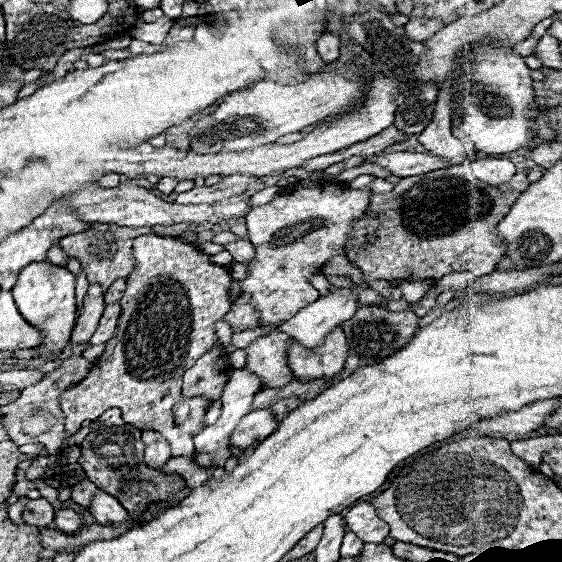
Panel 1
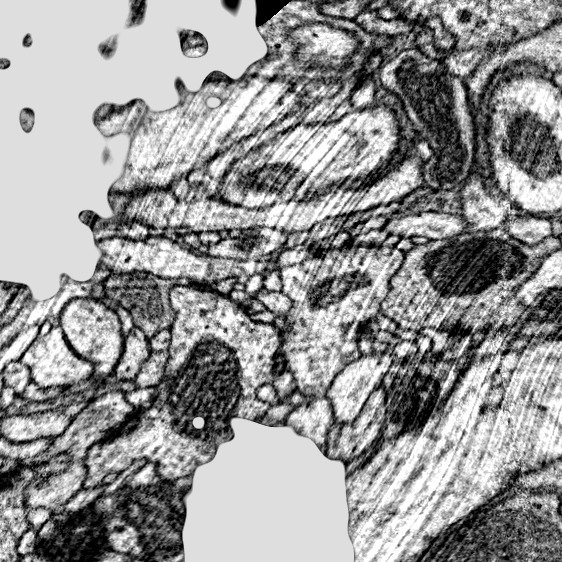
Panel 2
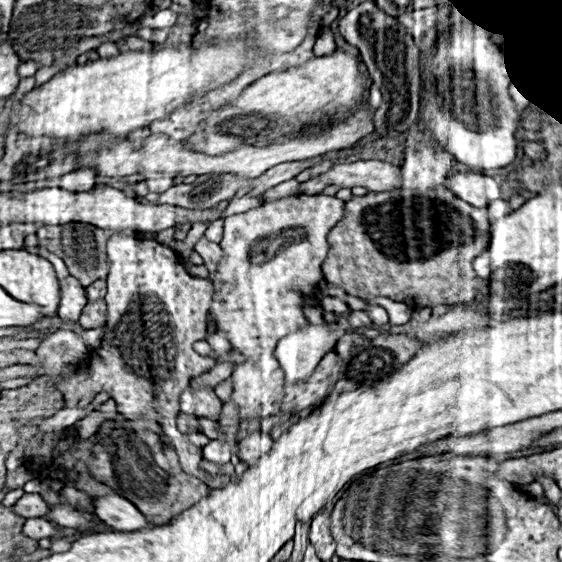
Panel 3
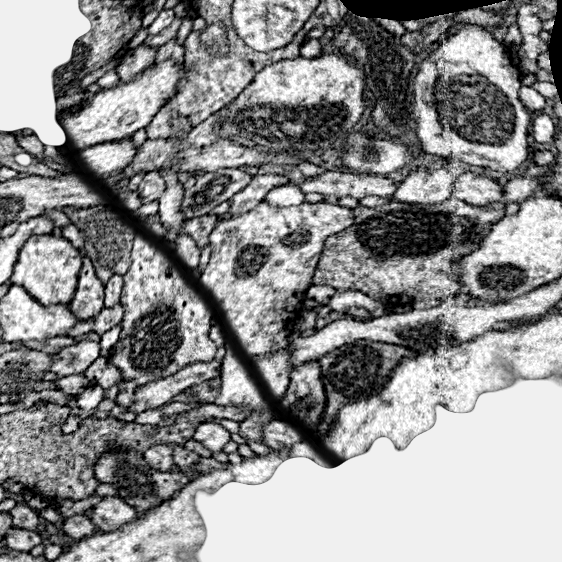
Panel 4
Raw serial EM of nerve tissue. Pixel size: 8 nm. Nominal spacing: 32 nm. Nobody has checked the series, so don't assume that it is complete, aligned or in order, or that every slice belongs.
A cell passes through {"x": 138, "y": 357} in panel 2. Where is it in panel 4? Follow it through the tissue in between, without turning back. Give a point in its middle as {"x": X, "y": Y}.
{"x": 88, "y": 300}

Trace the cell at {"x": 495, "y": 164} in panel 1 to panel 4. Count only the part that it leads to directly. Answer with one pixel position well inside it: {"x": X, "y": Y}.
{"x": 479, "y": 191}

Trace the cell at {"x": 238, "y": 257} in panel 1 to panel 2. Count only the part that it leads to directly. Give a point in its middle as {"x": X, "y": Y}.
{"x": 279, "y": 302}

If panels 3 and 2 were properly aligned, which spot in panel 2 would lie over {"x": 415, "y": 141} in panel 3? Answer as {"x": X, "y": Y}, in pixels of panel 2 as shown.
{"x": 473, "y": 190}

